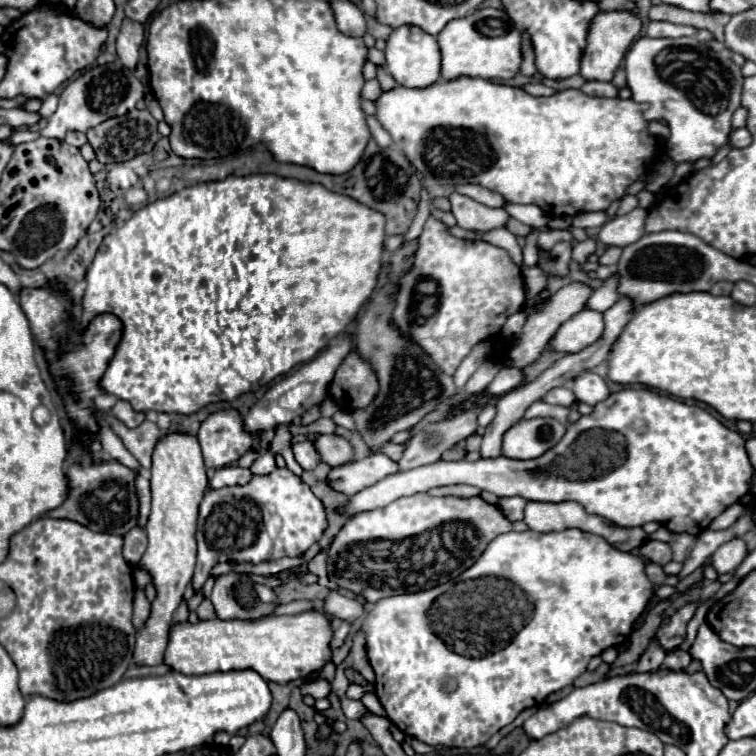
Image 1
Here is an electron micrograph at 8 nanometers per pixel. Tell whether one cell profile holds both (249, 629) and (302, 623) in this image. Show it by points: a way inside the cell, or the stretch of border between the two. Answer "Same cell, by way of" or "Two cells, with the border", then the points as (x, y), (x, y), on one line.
Same cell, by way of (277, 627)

